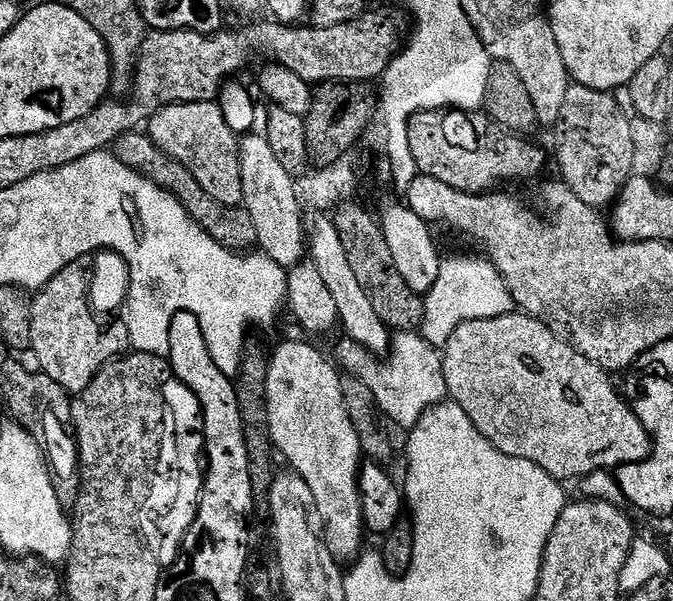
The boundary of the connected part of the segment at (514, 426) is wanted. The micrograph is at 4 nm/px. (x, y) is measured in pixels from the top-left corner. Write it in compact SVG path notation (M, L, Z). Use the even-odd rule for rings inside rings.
M511 314L466 322L454 331L442 355L451 399L468 412L489 444L508 456L534 462L561 481L615 470L619 464L635 466L647 460L653 451L654 441L648 429L637 418L633 405L616 393L613 377L561 339L543 320L527 314Z

